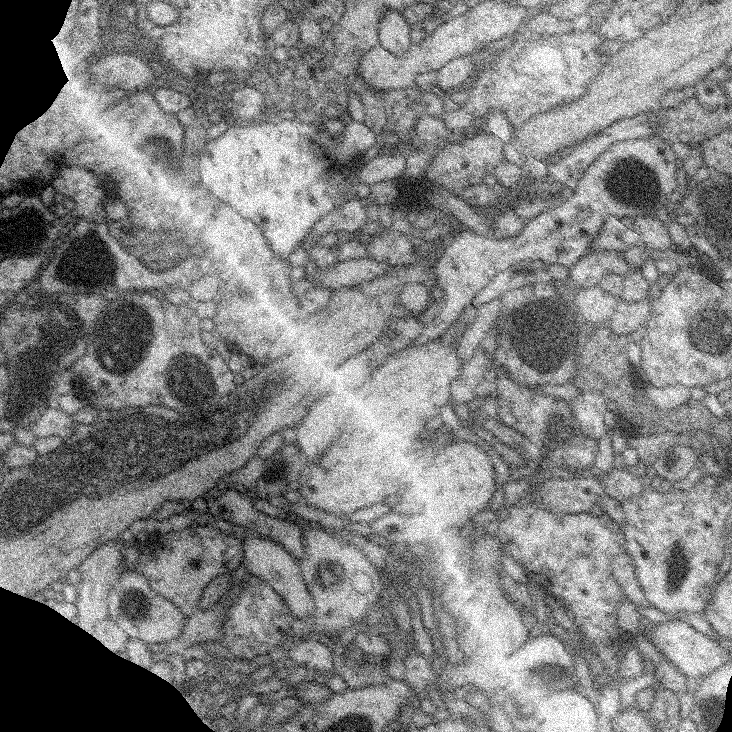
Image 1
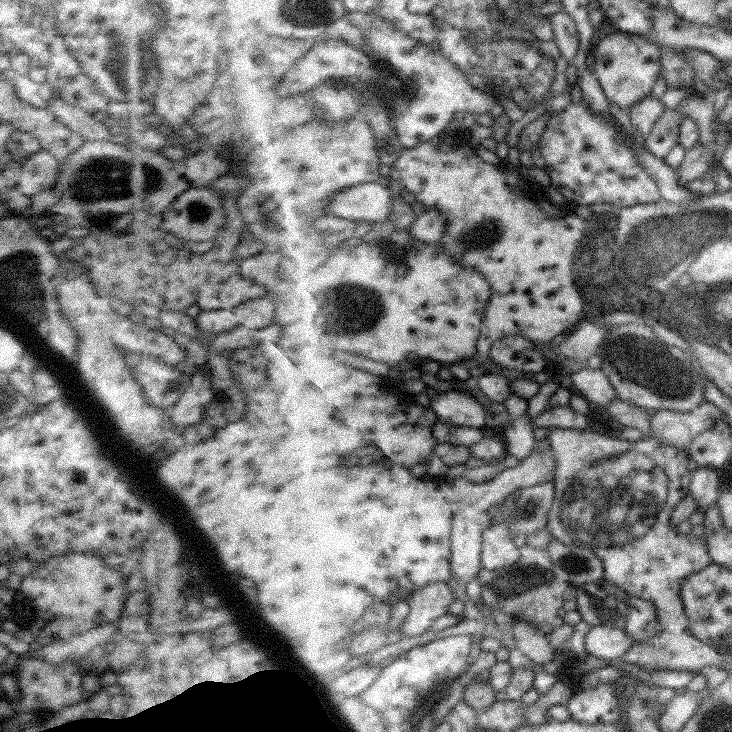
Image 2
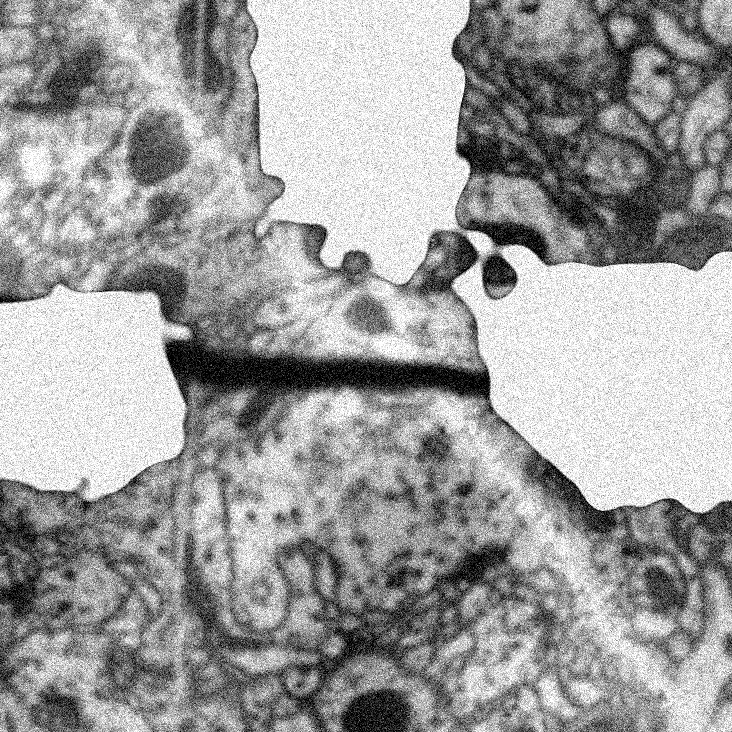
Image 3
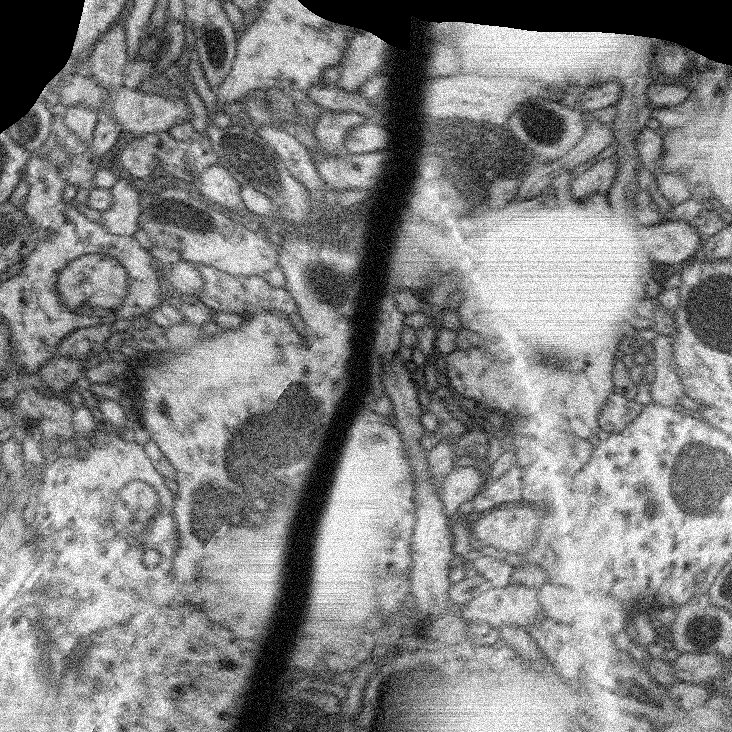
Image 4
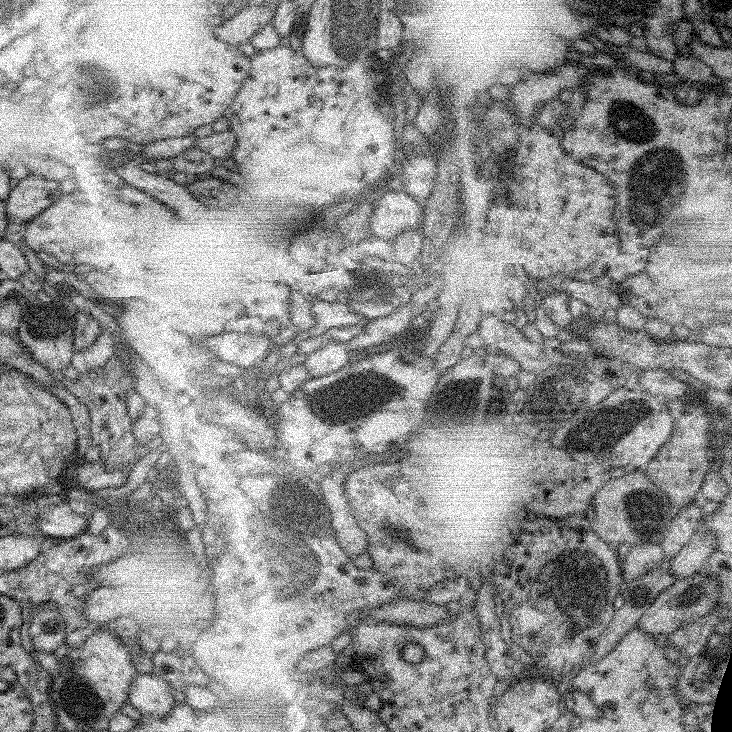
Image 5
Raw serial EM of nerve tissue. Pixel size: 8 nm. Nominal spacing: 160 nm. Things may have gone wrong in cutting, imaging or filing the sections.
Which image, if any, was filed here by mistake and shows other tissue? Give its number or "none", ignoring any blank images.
1

